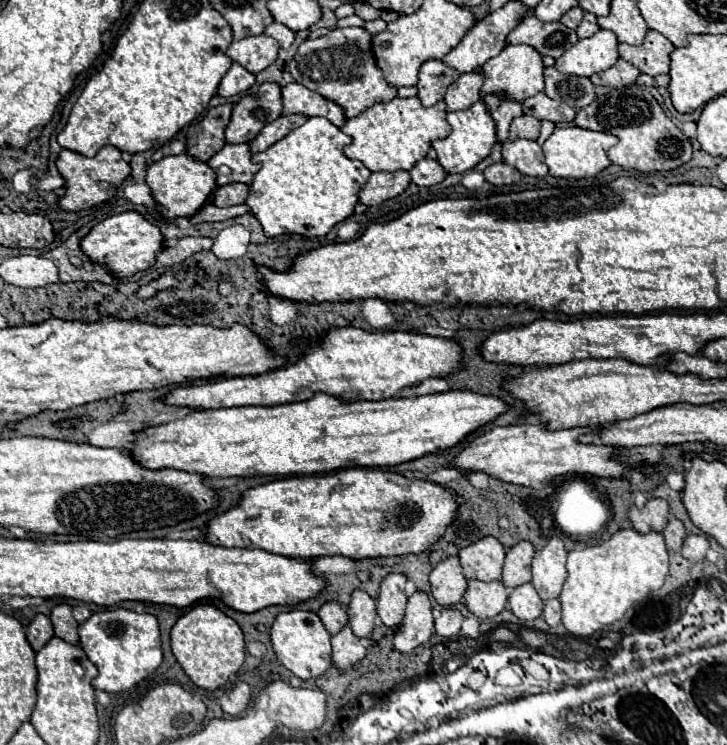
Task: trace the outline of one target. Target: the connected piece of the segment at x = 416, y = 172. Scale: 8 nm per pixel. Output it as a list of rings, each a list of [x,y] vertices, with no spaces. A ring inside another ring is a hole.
[[[429,157],[417,161],[415,167],[413,167],[409,173],[411,173],[413,183],[419,185],[419,187],[421,187],[421,185],[423,185],[423,187],[437,185],[437,183],[441,183],[441,181],[447,177],[447,173],[443,171],[443,167],[441,167],[437,161],[429,159]]]

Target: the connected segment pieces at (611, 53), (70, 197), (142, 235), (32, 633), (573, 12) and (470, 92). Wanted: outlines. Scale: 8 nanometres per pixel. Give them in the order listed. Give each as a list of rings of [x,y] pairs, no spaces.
[[[601,29],[589,39],[579,39],[567,53],[563,53],[555,67],[565,75],[591,77],[593,73],[613,67],[619,59],[617,35]]]
[[[111,145],[103,147],[95,157],[85,157],[85,155],[79,155],[77,151],[63,149],[57,159],[57,169],[67,181],[65,195],[59,199],[59,207],[65,211],[81,211],[113,199],[119,185],[131,175],[131,165],[123,161],[121,151]]]
[[[125,211],[97,223],[91,233],[81,241],[81,249],[93,261],[107,265],[117,277],[131,277],[155,265],[157,255],[165,249],[165,237],[157,225],[137,211]]]
[[[43,613],[35,615],[35,619],[31,621],[31,625],[27,627],[27,641],[31,643],[31,647],[35,651],[39,651],[51,637],[53,637],[53,625],[51,625],[51,619]]]
[[[573,7],[573,9],[569,9],[569,11],[561,17],[561,23],[567,25],[567,27],[571,27],[571,29],[577,29],[579,23],[581,23],[581,19],[583,19],[583,9],[581,9],[581,7]]]
[[[471,71],[463,73],[449,89],[445,95],[447,111],[459,111],[467,109],[473,103],[481,101],[481,87],[483,87],[483,73],[481,71]]]

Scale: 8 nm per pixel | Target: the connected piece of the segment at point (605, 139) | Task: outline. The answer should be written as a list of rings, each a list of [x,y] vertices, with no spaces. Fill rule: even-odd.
[[[555,127],[551,137],[543,143],[543,155],[549,167],[549,173],[553,177],[583,179],[583,177],[593,177],[611,165],[611,161],[607,159],[607,151],[615,143],[619,143],[619,139],[603,131],[591,131],[583,127]]]

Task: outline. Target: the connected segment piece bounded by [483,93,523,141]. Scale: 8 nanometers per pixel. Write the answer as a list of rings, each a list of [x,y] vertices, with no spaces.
[[[495,93],[495,95],[485,95],[483,101],[489,105],[489,111],[497,123],[497,137],[499,141],[507,139],[509,125],[515,117],[523,115],[523,107],[519,101],[507,97],[505,93]]]

